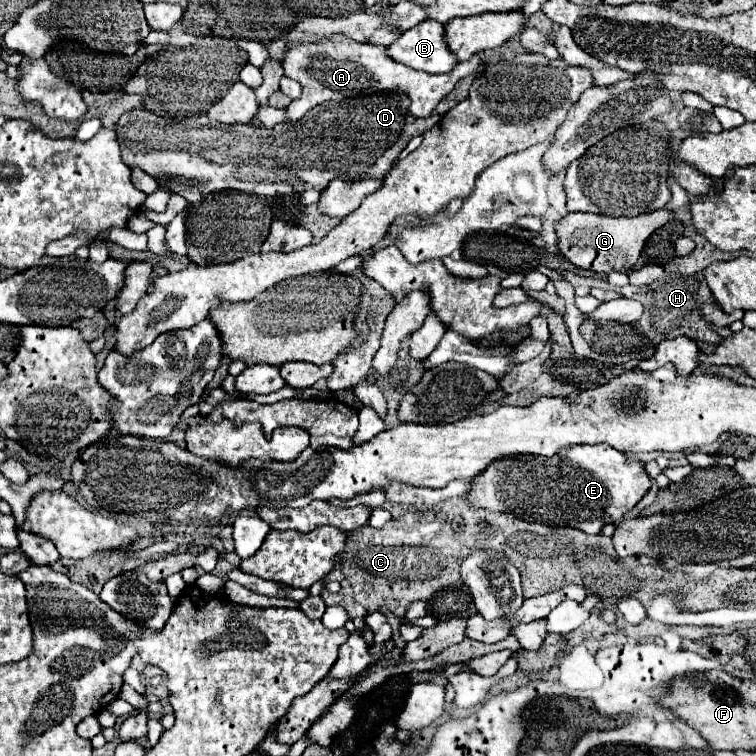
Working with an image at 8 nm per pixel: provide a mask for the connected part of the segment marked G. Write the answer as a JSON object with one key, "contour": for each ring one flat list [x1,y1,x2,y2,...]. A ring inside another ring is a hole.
{"contour":[[667,208,653,210,635,218,613,218,613,216,597,216,597,214,581,214,581,212,567,214,557,224,559,250,571,264,585,270,593,270,599,274,607,274,611,270,629,272,637,262,647,238,655,230,669,224,671,220,673,220,673,212]]}

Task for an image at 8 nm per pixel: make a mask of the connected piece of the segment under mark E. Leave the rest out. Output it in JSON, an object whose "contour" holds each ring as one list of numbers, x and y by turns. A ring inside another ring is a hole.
{"contour":[[595,444,595,446,573,446,573,448,563,448,561,452,557,452,557,456,551,456,549,460,545,460,545,456,511,456,511,458,505,458,505,460,495,460,493,464,489,464,489,468,485,468,485,472,479,472,471,484,471,488,467,490,465,494,465,500,469,502,469,506,473,510,489,510,493,514,501,514,501,512,507,512,507,514,513,514,517,518,523,518,527,522,539,522,539,524,545,524,545,526,569,526,569,528,577,528,577,530,583,530,585,534,599,534,603,524,615,524,617,520,621,520,649,490,651,486,651,480,643,468,641,462,637,460,629,460,625,454,621,454,619,450,611,448,609,444]]}

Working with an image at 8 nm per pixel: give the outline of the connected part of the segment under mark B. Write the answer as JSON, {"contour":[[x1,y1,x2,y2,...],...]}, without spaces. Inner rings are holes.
{"contour":[[423,20,421,24,417,24,417,28,403,32,401,38,389,46,387,54,393,60,397,60,413,70,421,70,421,72,429,72,429,74,445,74,457,64,457,58,453,56,453,52,449,52,449,46,445,44,445,26,435,20]]}

